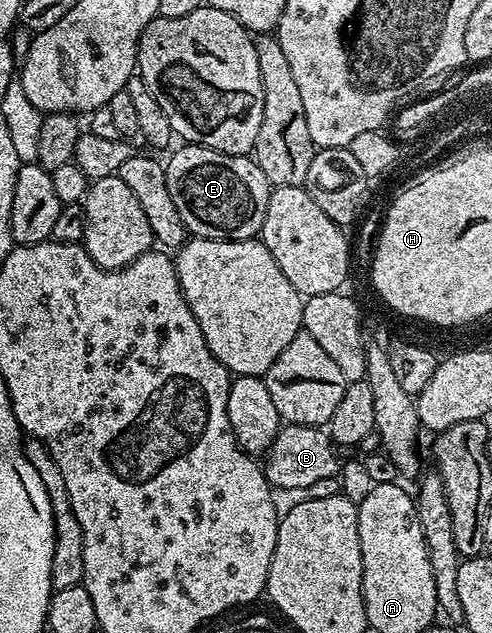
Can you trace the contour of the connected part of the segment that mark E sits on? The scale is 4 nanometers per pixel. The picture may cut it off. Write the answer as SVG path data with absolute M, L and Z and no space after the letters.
M199 145L178 147L164 163L164 176L166 189L170 189L170 201L174 201L174 209L178 209L178 217L182 217L189 236L198 239L256 239L266 221L266 205L274 188L266 181L266 173L262 173L255 158L227 155Z

